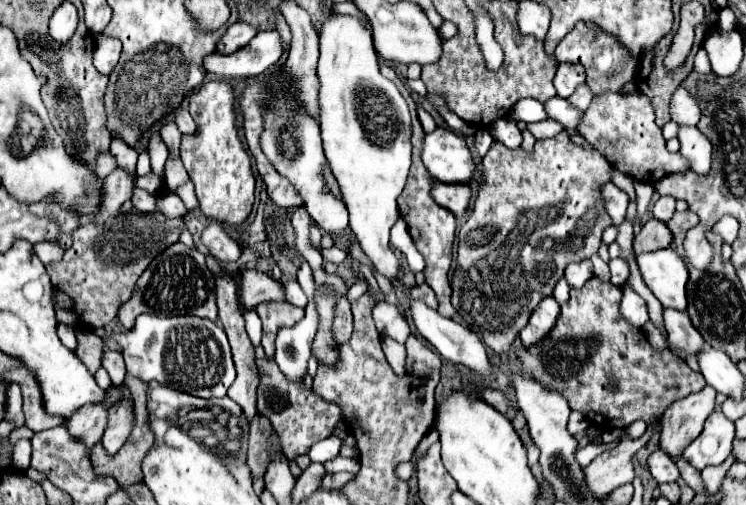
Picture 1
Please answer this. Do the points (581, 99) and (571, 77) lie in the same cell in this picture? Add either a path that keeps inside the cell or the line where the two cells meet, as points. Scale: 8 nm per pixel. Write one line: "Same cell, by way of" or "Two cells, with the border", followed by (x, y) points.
Two cells, with the border (567, 98), (571, 97), (574, 94), (574, 91), (581, 84), (587, 82)

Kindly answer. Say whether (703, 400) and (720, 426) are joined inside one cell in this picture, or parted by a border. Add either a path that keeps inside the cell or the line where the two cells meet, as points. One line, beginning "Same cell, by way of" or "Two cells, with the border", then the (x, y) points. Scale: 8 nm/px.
Two cells, with the border (681, 456), (684, 449), (704, 430), (706, 419), (714, 411)

